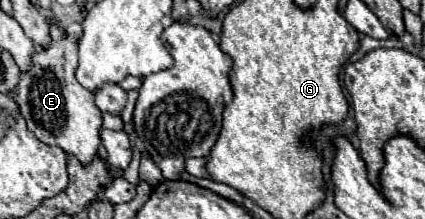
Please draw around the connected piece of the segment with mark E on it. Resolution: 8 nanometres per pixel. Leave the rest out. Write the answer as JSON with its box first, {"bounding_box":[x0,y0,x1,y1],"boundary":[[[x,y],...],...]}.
{"bounding_box":[16,19,102,163],"boundary":[[[54,19],[50,21],[50,37],[52,37],[50,45],[38,49],[34,53],[32,67],[26,73],[22,73],[18,89],[16,89],[16,101],[20,105],[22,115],[28,121],[30,131],[40,141],[44,141],[46,145],[58,145],[68,155],[76,155],[82,163],[90,163],[94,159],[94,155],[98,153],[98,147],[102,145],[102,139],[100,139],[102,111],[94,105],[94,93],[90,93],[88,89],[82,89],[82,85],[78,85],[76,77],[74,77],[74,69],[78,67],[78,39],[70,37]]]}

